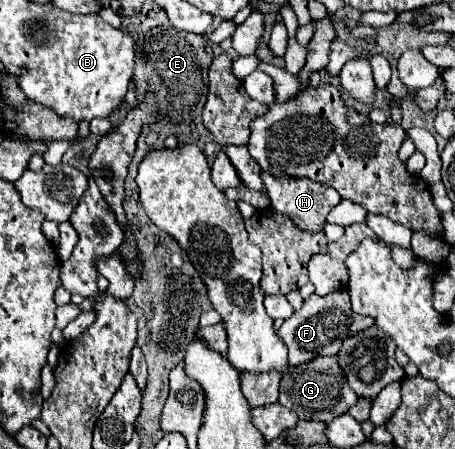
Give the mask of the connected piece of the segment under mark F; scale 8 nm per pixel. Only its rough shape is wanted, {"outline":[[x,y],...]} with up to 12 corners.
{"outline":[[348,292],[312,294],[278,328],[290,366],[374,324]]}

